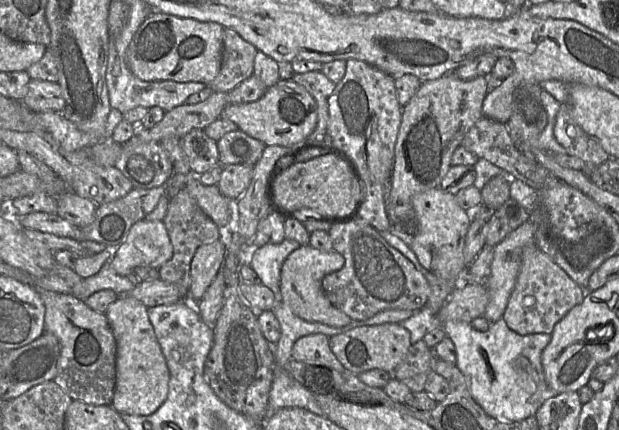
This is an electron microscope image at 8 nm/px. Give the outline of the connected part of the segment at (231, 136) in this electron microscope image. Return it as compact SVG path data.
M240 130L228 132L217 141L219 164L243 164L253 167L261 158L265 146Z

